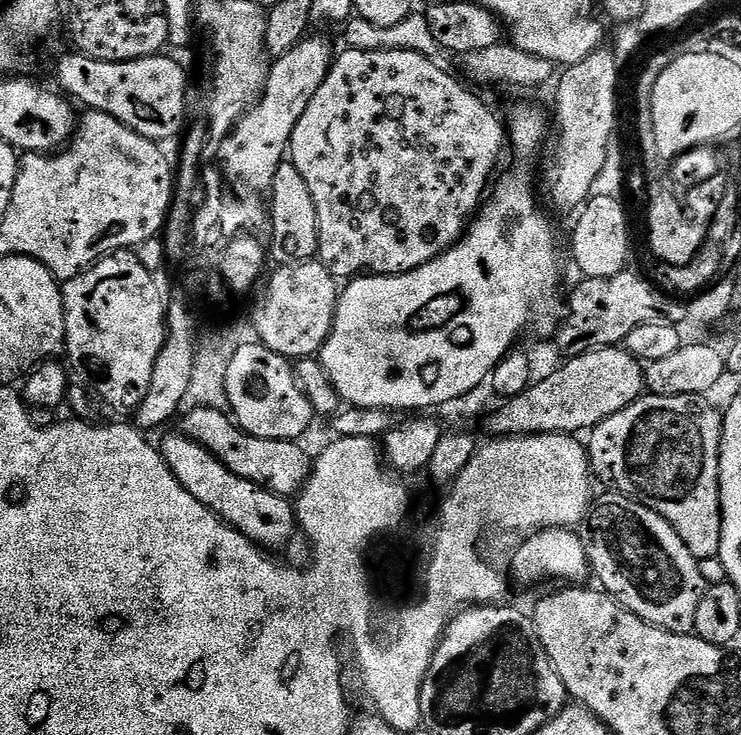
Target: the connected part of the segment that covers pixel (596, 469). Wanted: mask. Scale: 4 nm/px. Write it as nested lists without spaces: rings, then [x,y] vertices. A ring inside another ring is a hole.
[[[644,394],[593,428],[586,440],[595,479],[666,518],[701,562],[719,557],[722,542],[720,439],[724,421],[706,401],[698,396]]]

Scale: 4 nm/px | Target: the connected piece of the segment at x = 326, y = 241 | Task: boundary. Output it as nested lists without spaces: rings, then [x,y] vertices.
[[[348,48],[341,56],[339,53],[333,59],[332,69],[326,74],[326,82],[318,86],[318,94],[310,98],[306,114],[302,114],[302,118],[298,118],[298,126],[294,126],[290,162],[298,170],[298,174],[306,178],[306,186],[310,186],[310,198],[314,198],[314,210],[318,214],[318,260],[334,277],[355,278],[361,274],[401,276],[403,272],[414,270],[438,258],[448,248],[453,248],[468,231],[469,224],[482,207],[482,201],[494,180],[492,175],[496,172],[496,163],[504,152],[504,144],[506,148],[506,128],[502,120],[500,124],[499,118],[488,109],[487,102],[467,88],[469,85],[463,79],[455,80],[446,69],[439,68],[436,63],[433,57],[414,54],[410,50]]]

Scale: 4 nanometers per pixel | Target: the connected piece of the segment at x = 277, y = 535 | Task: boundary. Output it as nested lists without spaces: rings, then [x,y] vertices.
[[[183,434],[175,435],[165,438],[164,448],[162,444],[164,461],[168,463],[168,468],[174,474],[174,478],[178,478],[180,485],[190,494],[194,494],[194,498],[198,498],[198,502],[202,502],[202,506],[210,509],[225,524],[239,530],[247,540],[251,540],[261,549],[284,548],[291,542],[292,535],[297,535],[298,525],[296,523],[296,509],[289,497],[274,494],[263,488],[262,485],[250,482],[246,478],[238,478],[238,474],[234,474],[214,453],[207,452],[198,442],[194,442],[190,437]]]

